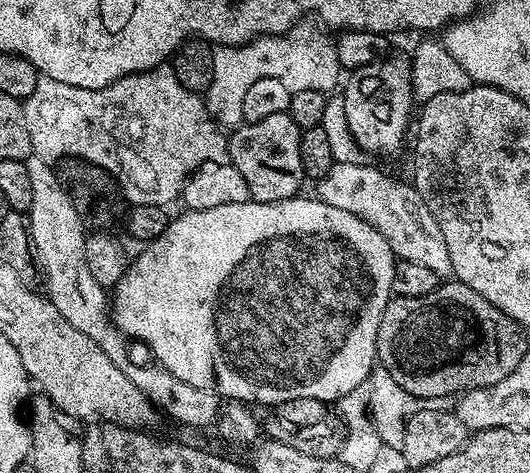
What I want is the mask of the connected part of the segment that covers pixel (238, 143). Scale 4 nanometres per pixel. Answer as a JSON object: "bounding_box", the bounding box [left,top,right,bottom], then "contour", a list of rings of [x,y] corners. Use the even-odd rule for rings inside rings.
{"bounding_box":[228,112,304,201],"contour":[[[288,112],[268,115],[259,121],[246,121],[228,137],[228,161],[244,175],[248,191],[255,201],[283,201],[299,196],[298,189],[304,182],[300,159],[302,128],[290,118]]]}

